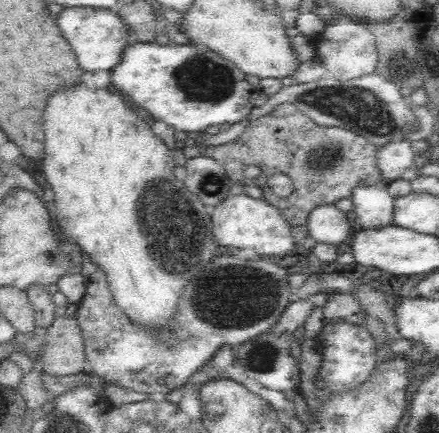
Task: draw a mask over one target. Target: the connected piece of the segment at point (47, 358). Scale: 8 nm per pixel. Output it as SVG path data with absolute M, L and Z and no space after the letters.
M57 318L47 330L43 372L69 376L85 370L85 336L77 318Z

